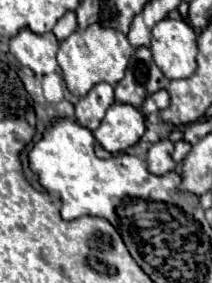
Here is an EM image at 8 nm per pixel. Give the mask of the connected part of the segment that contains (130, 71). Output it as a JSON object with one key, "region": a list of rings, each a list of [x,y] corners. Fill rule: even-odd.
{"region":[[[140,46],[134,50],[134,56],[130,58],[130,64],[126,68],[126,76],[116,84],[116,102],[132,104],[140,108],[142,100],[164,88],[166,76],[152,60],[152,52],[146,46]]]}

